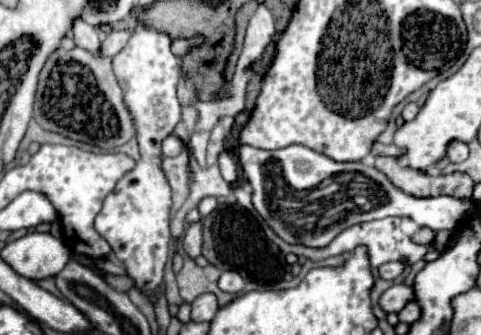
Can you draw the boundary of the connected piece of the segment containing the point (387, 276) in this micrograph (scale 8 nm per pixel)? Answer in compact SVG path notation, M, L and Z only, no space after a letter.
M393 261L393 263L387 263L387 265L381 265L381 267L379 267L379 277L385 279L385 281L393 281L393 279L397 279L397 277L401 275L403 267L405 267L405 265L399 263L399 261Z

